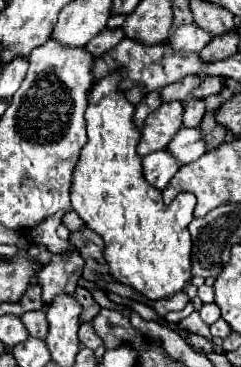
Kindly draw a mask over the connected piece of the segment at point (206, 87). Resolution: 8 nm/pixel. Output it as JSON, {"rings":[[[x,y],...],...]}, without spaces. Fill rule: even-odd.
{"rings":[[[205,76],[203,82],[191,92],[193,98],[207,98],[207,96],[213,96],[213,94],[219,94],[221,88],[225,86],[225,78],[217,78],[217,76]]]}

